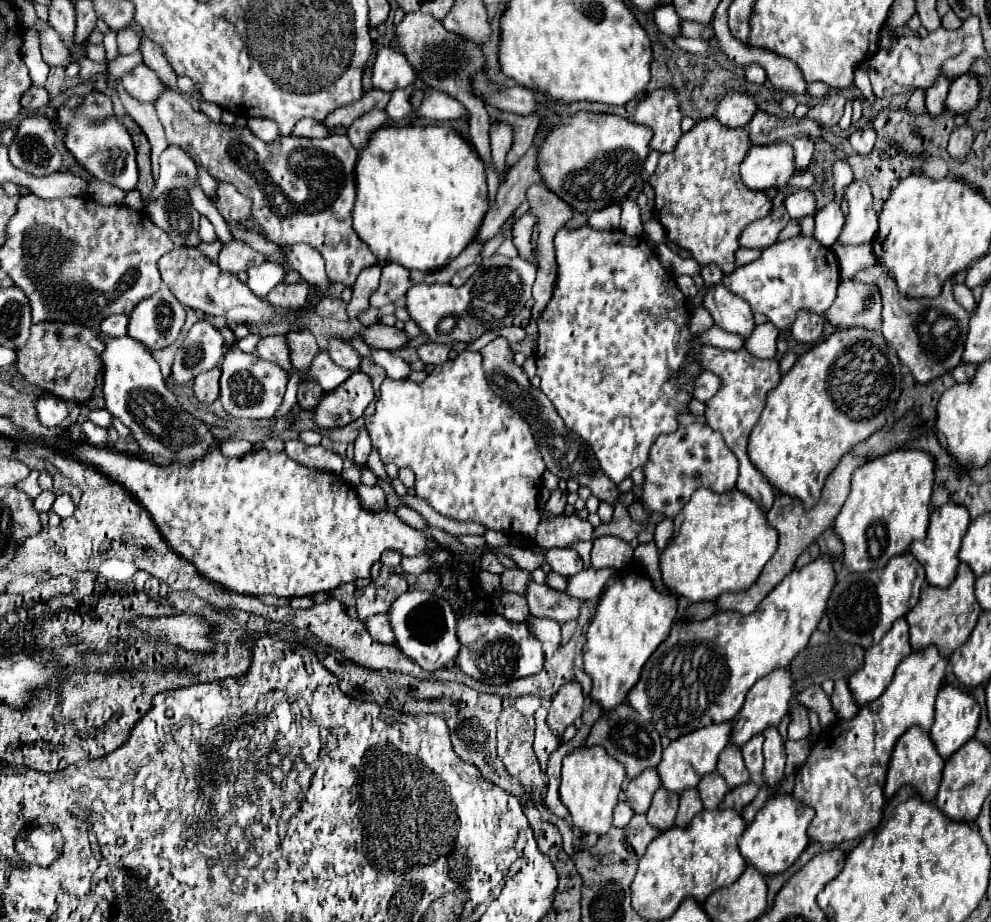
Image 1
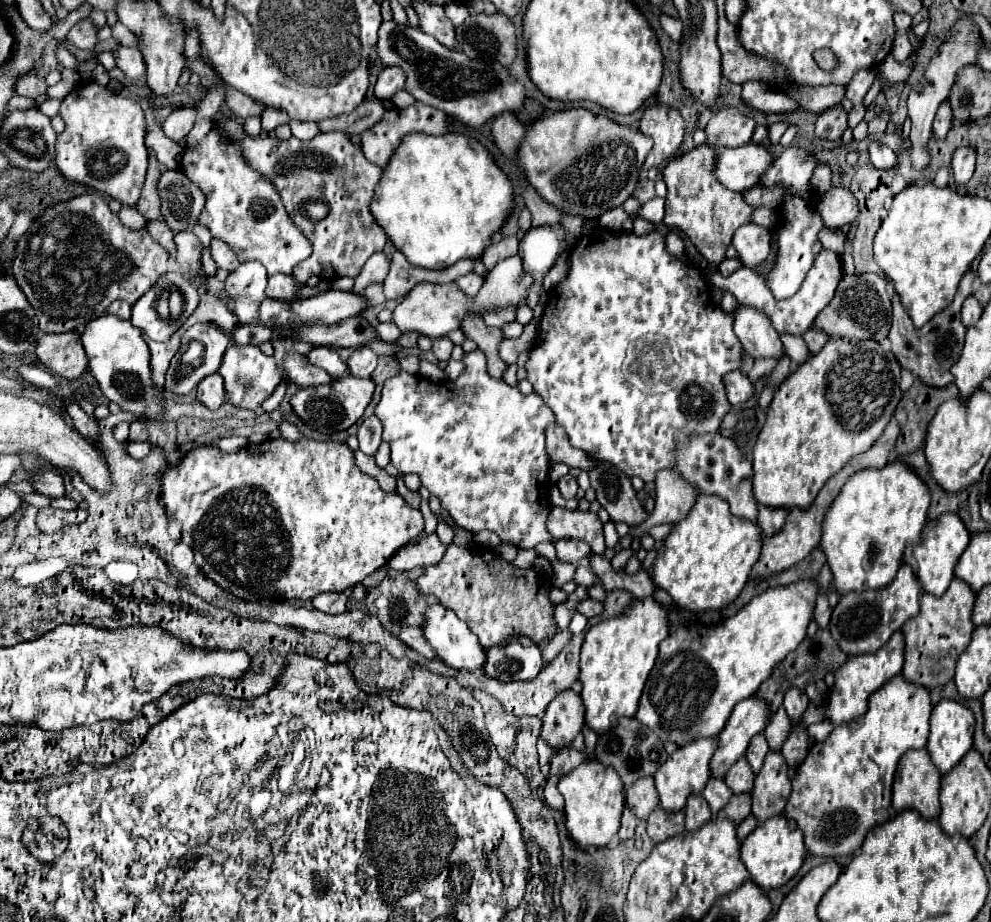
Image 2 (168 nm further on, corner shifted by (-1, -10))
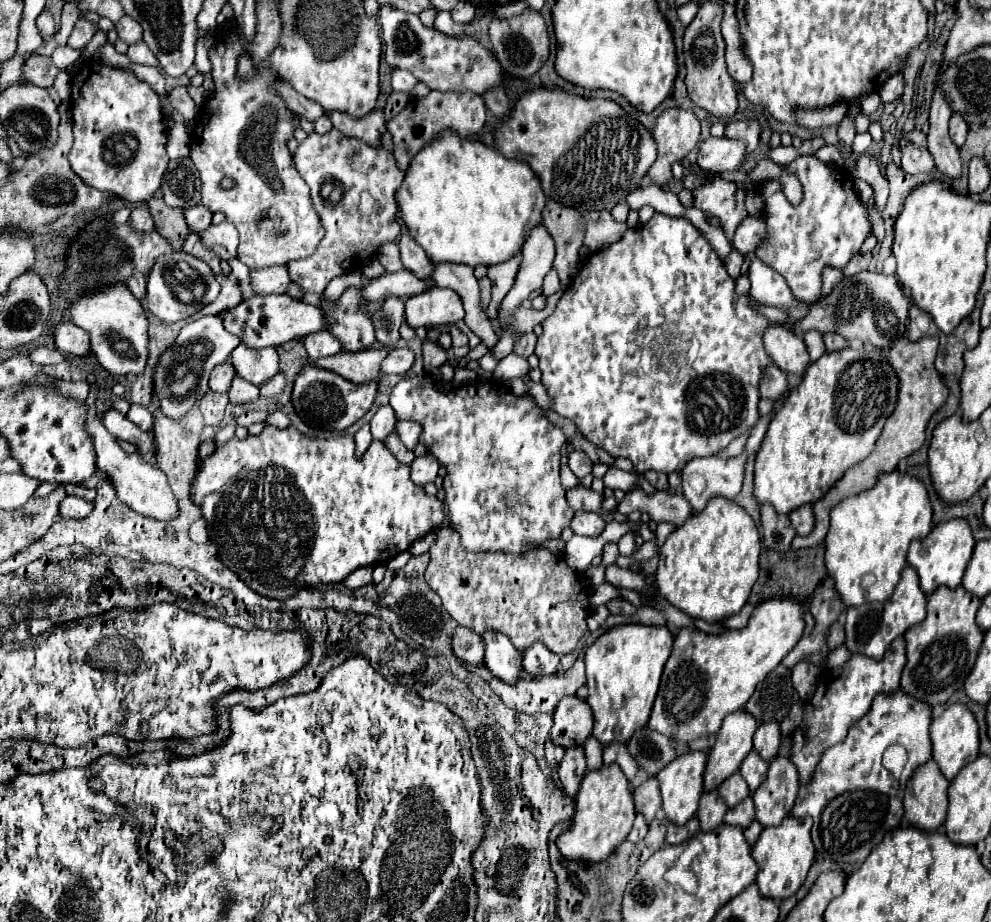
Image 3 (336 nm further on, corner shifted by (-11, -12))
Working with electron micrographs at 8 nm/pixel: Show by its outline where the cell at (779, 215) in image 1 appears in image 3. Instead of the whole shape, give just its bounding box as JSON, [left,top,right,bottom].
[732,214,764,254]

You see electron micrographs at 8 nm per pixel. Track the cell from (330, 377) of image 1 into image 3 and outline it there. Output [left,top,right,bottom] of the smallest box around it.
[302,330,342,360]

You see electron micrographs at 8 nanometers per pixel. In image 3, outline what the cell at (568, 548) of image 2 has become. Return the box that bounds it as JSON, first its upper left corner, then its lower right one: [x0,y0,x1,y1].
[572,510,606,536]

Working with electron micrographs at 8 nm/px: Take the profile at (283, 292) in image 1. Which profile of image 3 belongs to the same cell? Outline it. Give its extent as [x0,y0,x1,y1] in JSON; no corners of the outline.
[250,266,290,292]

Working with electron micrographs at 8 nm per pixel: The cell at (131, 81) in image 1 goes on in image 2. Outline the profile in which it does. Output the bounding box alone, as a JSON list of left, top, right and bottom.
[116,48,146,80]

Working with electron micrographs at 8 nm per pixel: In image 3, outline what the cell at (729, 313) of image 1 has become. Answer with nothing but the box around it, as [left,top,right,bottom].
[764,324,810,376]

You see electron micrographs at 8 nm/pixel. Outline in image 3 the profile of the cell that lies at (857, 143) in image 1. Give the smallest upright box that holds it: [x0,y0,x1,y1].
[900,144,936,174]

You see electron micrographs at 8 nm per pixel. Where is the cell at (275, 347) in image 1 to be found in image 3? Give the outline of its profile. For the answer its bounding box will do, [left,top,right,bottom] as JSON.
[316,348,392,384]

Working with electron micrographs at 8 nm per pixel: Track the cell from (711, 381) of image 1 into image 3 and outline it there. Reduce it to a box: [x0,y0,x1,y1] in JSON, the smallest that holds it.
[760,366,788,398]

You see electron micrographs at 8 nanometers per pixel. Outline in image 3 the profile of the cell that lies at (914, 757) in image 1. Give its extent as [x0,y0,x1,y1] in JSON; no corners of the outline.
[904,760,948,830]

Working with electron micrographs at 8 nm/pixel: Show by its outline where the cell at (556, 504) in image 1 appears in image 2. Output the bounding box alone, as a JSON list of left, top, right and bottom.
[558,476,578,498]

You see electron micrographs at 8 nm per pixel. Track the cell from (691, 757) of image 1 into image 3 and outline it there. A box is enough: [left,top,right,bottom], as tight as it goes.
[656,752,706,826]

